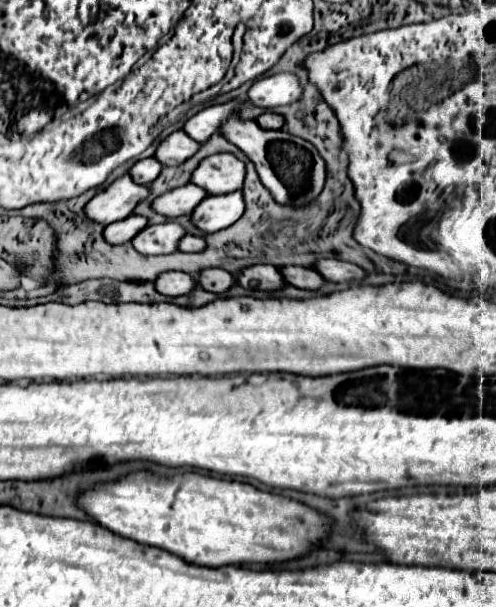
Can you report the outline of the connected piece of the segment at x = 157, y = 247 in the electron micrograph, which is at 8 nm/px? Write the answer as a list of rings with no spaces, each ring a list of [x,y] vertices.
[[[165,222],[165,224],[153,224],[141,230],[141,234],[131,240],[135,250],[141,254],[173,254],[179,250],[179,240],[187,234],[187,230],[177,222]]]

